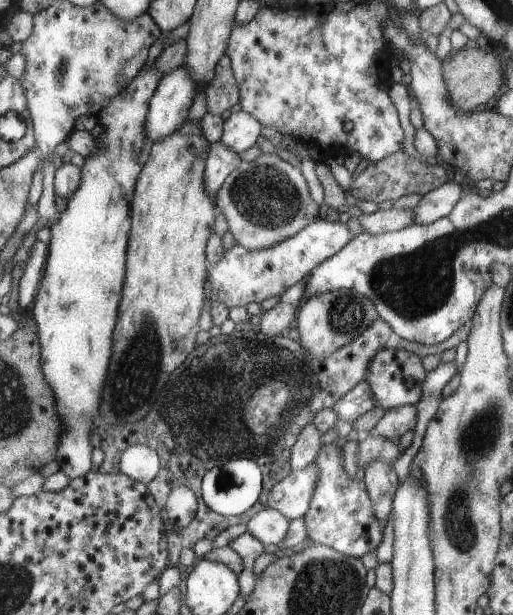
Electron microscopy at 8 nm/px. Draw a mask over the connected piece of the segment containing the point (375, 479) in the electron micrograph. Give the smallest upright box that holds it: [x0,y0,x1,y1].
[364,460,397,524]

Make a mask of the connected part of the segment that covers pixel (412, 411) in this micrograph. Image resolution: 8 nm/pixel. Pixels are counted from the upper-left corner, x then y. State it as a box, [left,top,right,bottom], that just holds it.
[371,404,418,442]

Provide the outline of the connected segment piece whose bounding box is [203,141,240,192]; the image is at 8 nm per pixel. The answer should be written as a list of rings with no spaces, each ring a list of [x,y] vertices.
[[[220,141],[213,142],[209,146],[207,157],[207,164],[203,170],[203,182],[205,182],[205,188],[212,186],[214,192],[221,188],[221,184],[223,184],[225,178],[237,167],[240,159],[239,154],[231,152]]]

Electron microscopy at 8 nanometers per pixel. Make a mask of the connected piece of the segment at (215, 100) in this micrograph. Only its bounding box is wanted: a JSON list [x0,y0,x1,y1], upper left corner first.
[205,55,239,115]

